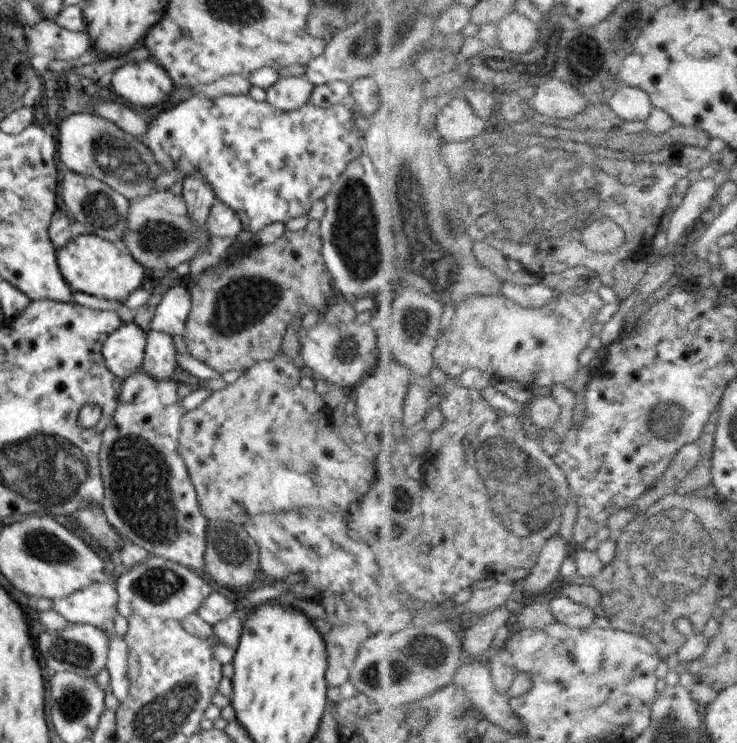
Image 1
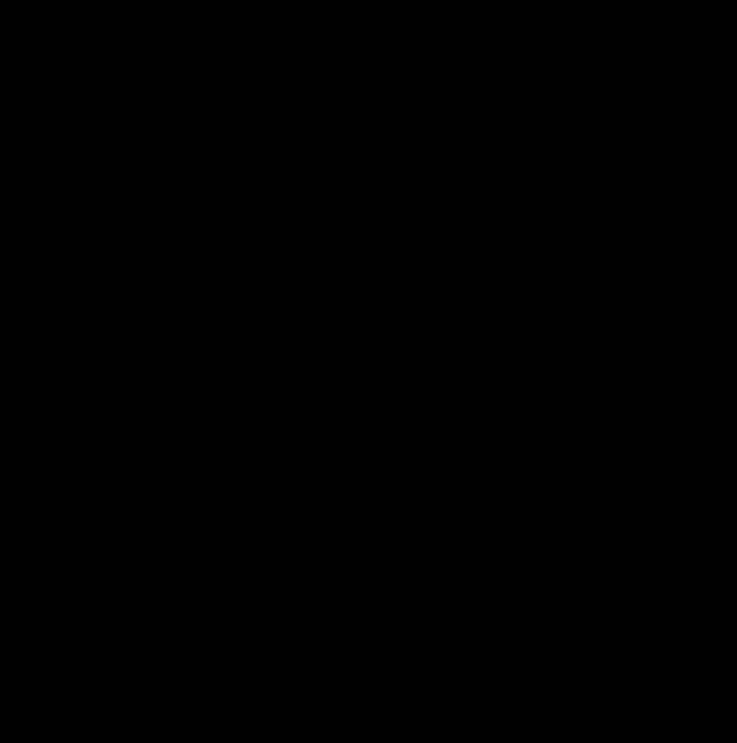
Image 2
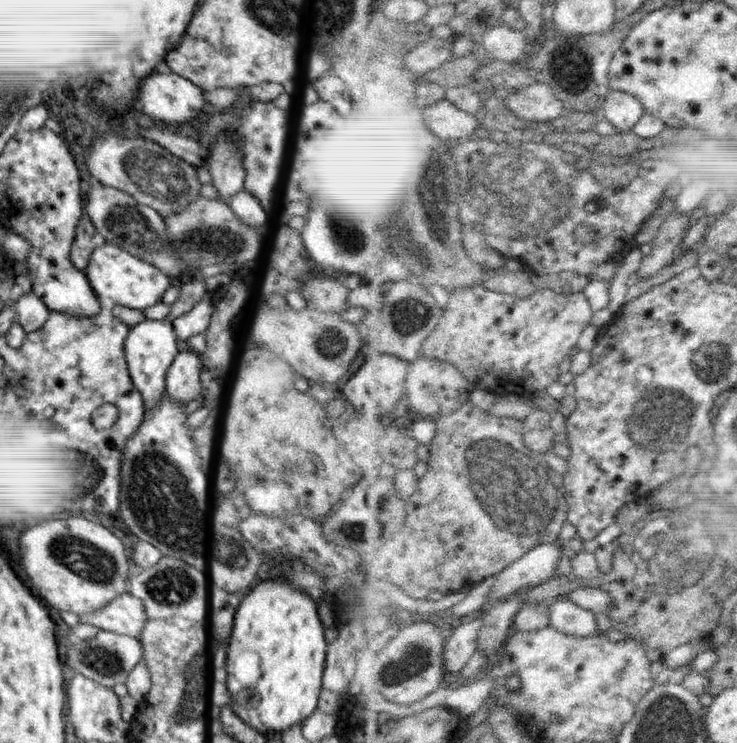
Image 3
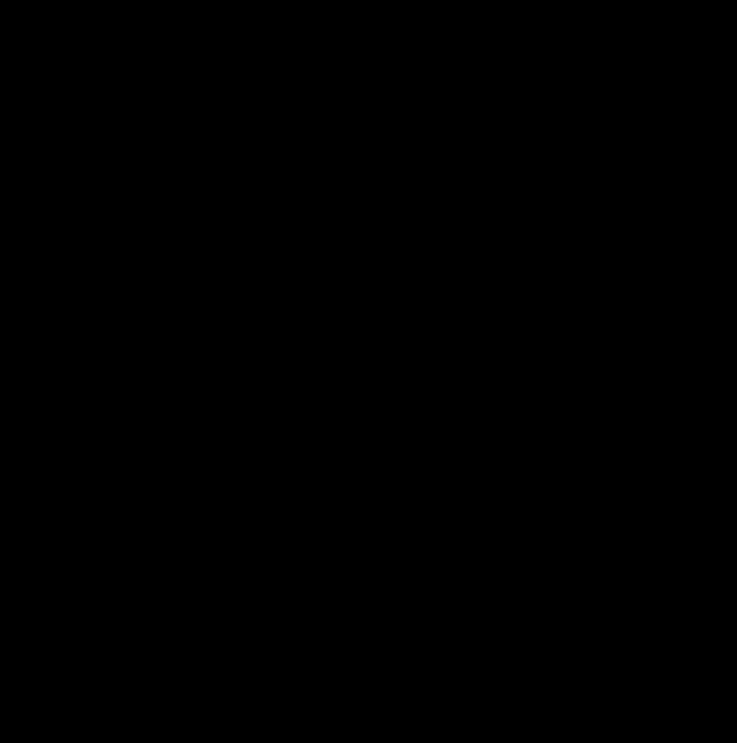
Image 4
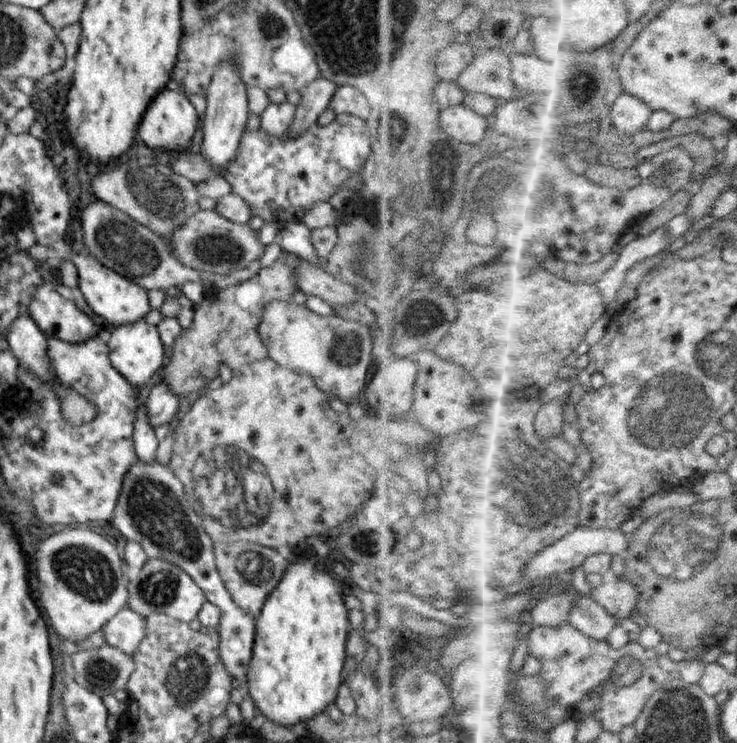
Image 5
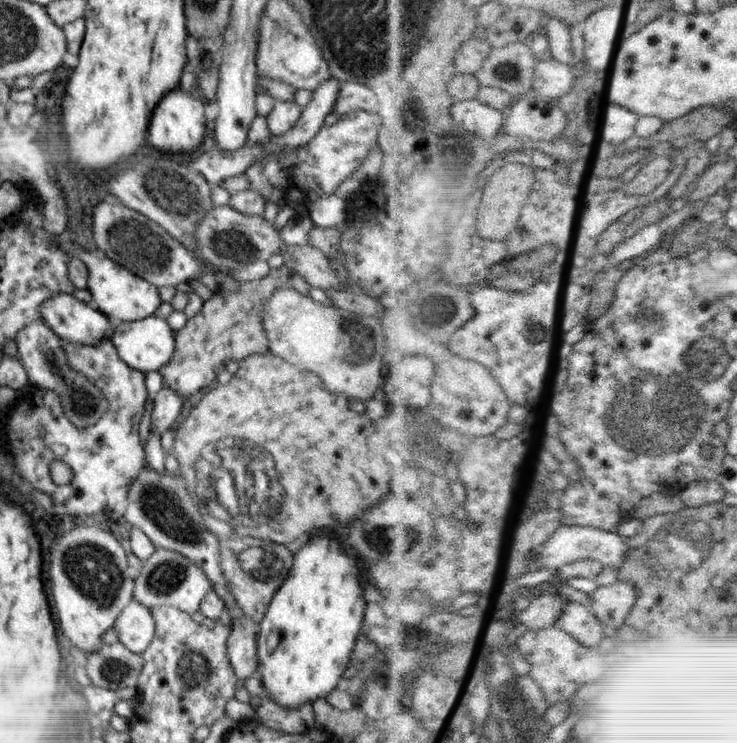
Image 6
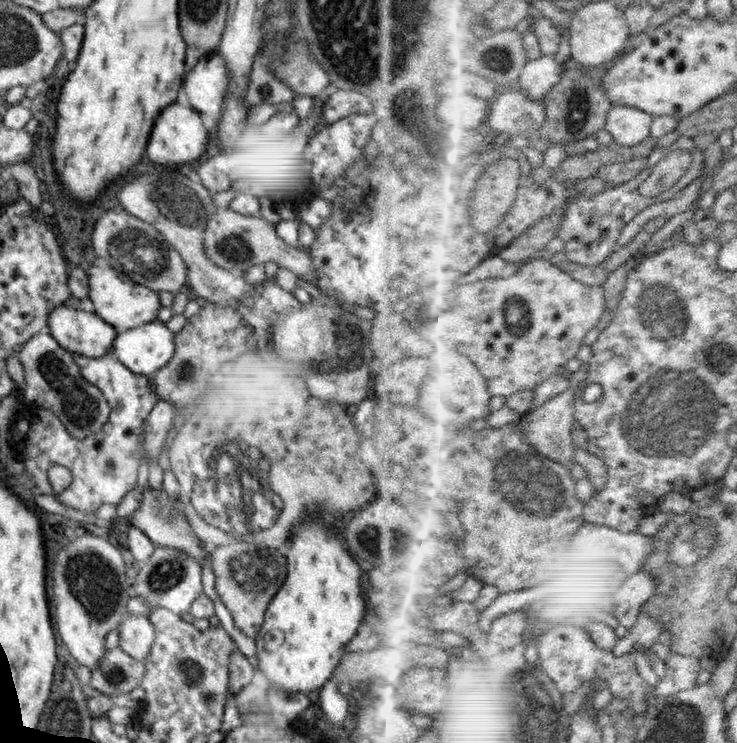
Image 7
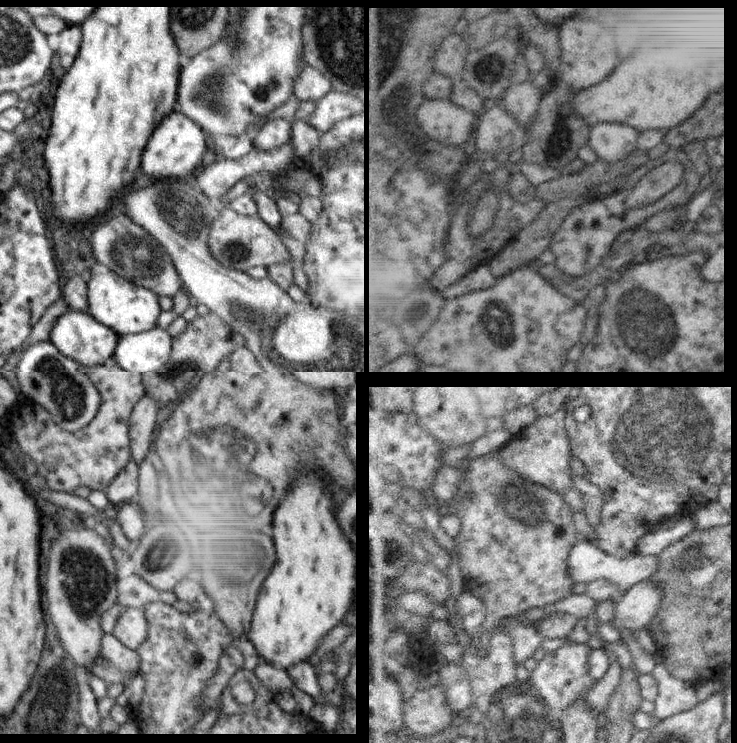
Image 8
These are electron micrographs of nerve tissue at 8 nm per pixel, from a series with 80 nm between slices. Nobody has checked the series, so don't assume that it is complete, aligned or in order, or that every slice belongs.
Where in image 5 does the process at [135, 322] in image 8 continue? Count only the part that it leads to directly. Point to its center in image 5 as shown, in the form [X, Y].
[117, 301]

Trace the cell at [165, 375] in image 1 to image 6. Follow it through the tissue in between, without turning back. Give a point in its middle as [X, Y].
[167, 405]

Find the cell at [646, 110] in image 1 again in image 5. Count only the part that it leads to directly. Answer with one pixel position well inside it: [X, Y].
[633, 115]

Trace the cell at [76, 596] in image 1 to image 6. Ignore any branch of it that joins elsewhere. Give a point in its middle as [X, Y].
[136, 628]

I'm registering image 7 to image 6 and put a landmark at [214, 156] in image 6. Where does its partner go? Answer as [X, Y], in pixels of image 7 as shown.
[210, 160]

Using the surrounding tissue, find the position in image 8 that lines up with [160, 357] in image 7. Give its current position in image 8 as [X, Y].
[155, 359]

